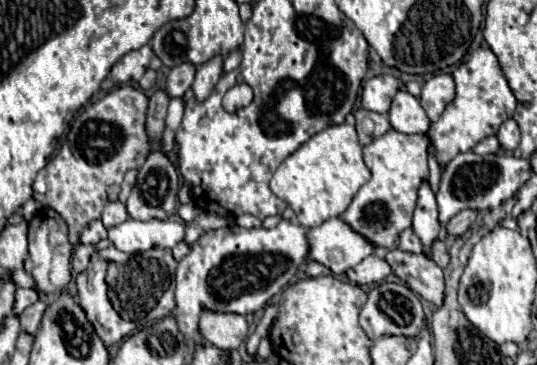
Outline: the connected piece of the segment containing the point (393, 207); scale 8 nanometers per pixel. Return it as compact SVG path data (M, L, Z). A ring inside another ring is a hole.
M391 128L387 134L375 138L363 148L371 180L359 188L351 206L345 210L343 220L375 246L395 248L399 234L411 226L419 184L429 178L427 144L427 134L403 134Z

